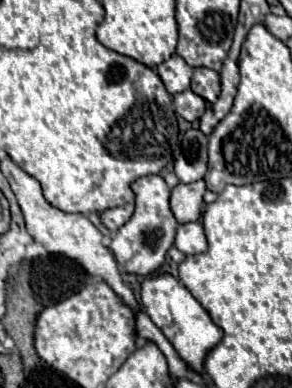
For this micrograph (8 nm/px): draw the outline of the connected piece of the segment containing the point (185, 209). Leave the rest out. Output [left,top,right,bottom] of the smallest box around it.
[171,180,205,224]

